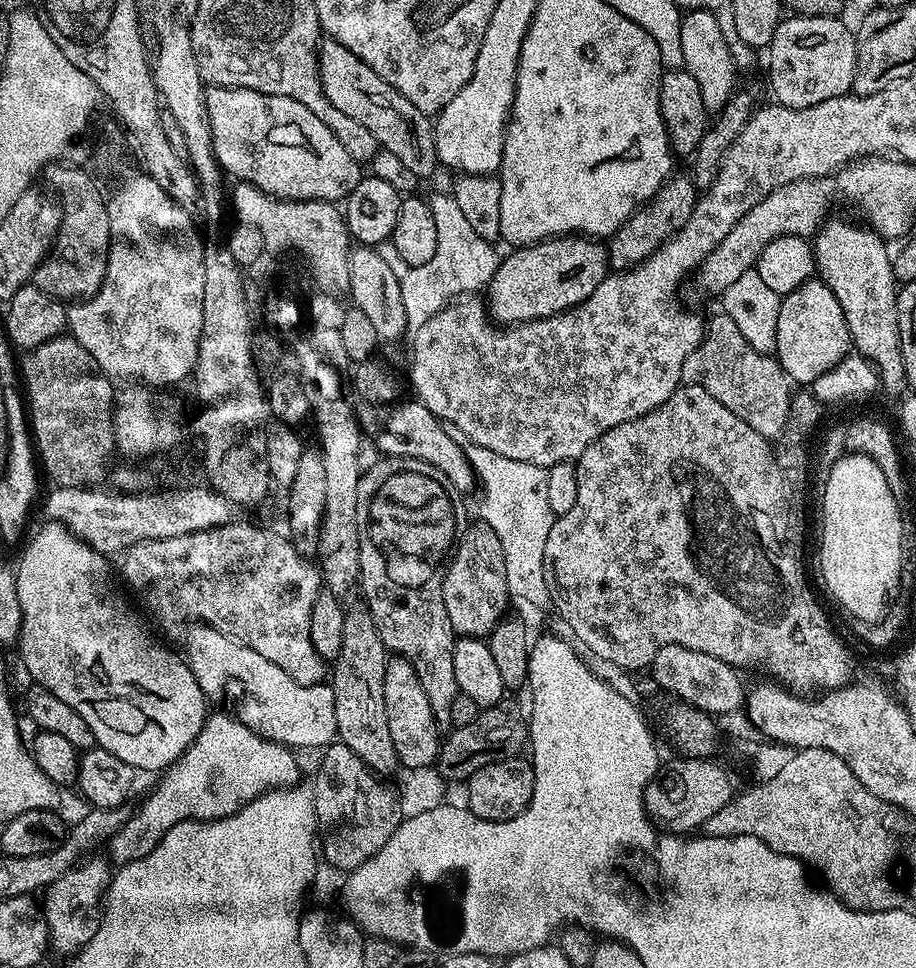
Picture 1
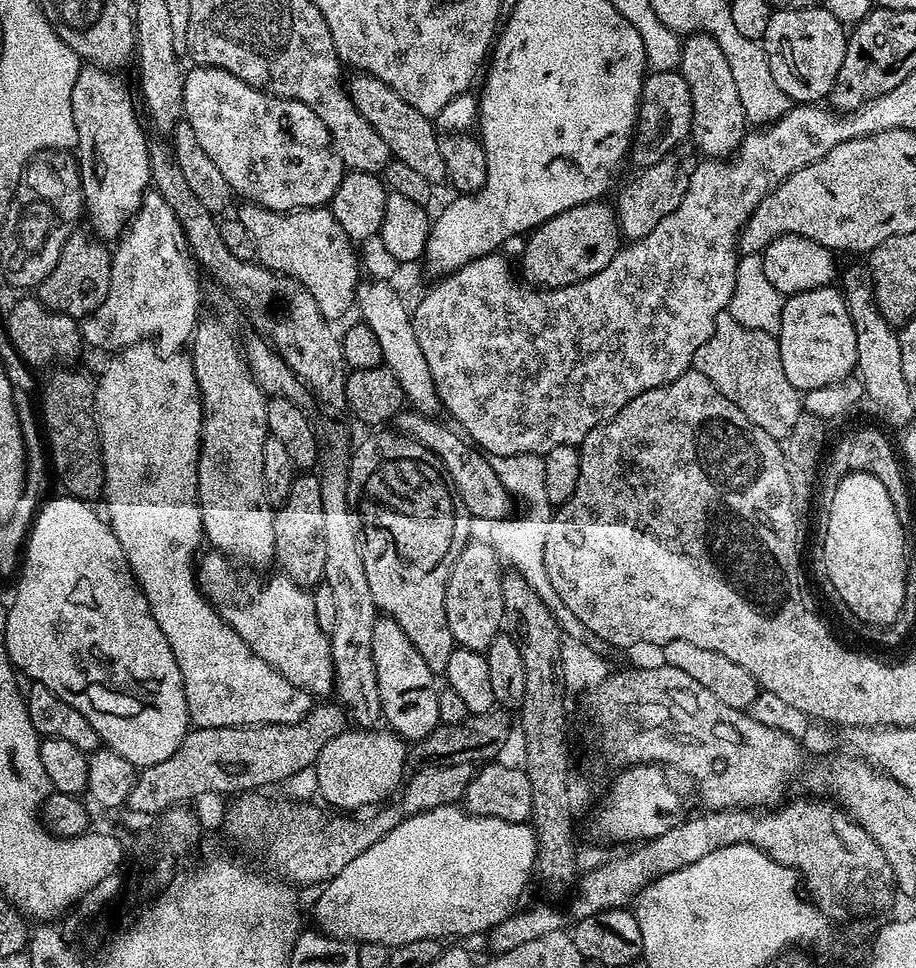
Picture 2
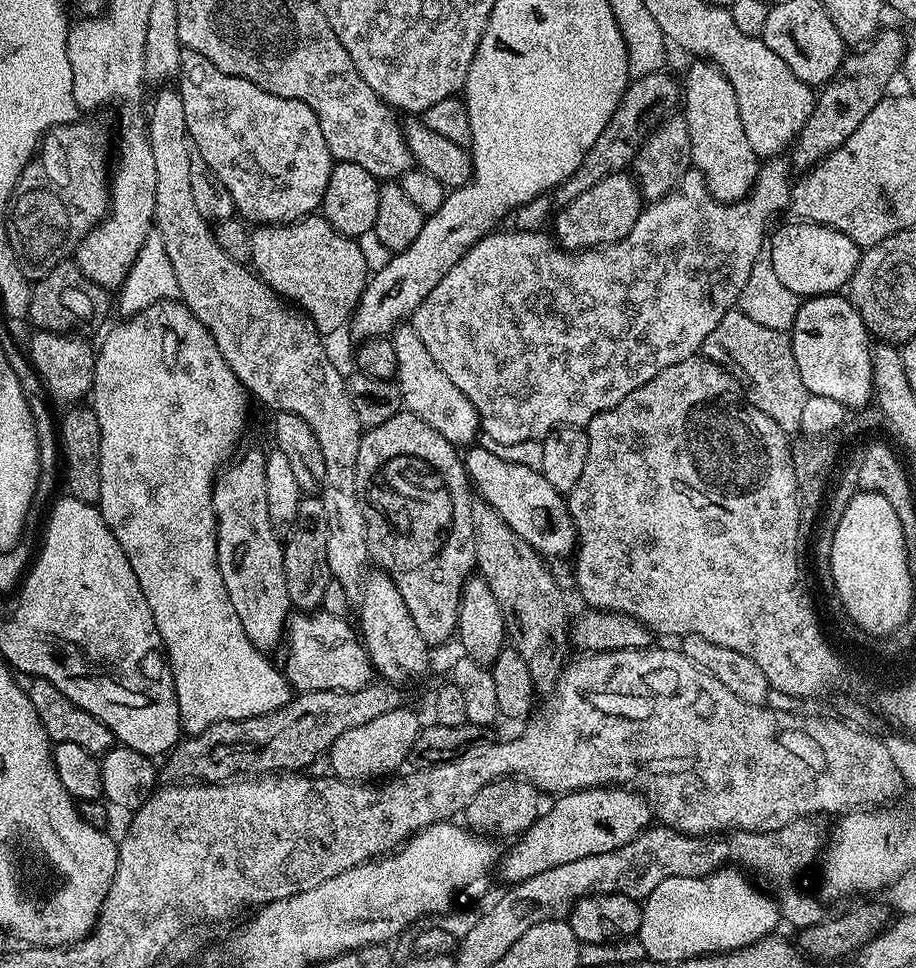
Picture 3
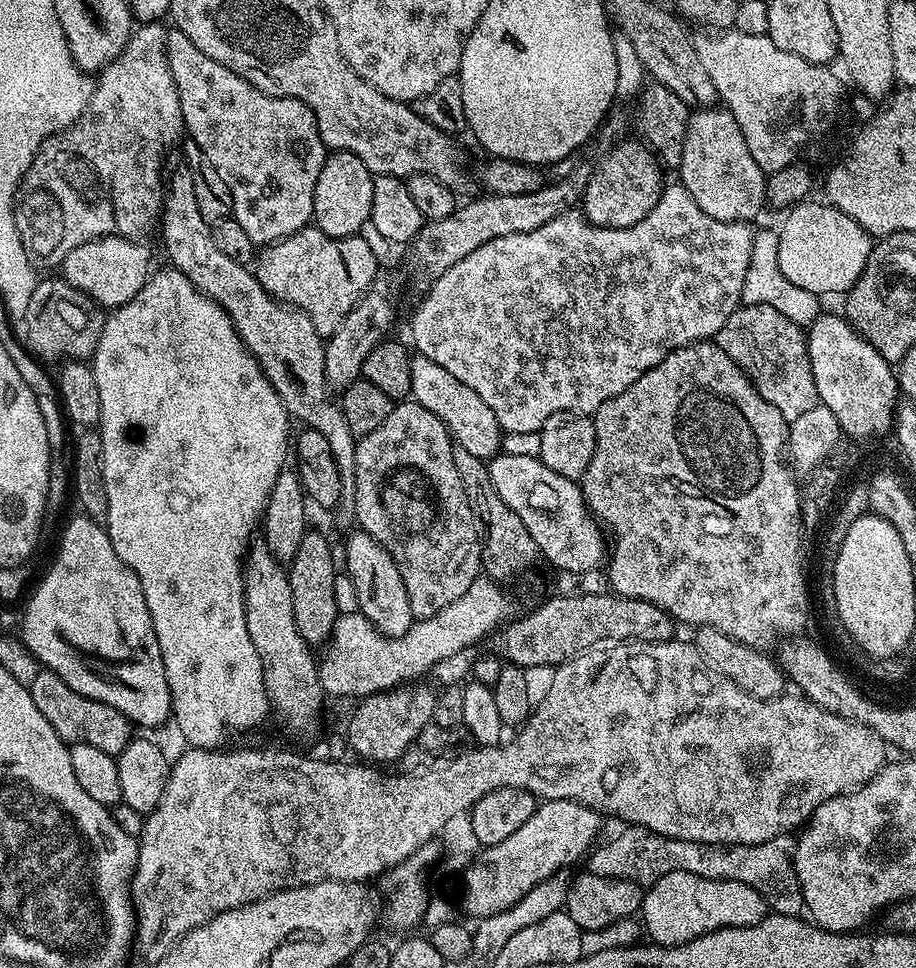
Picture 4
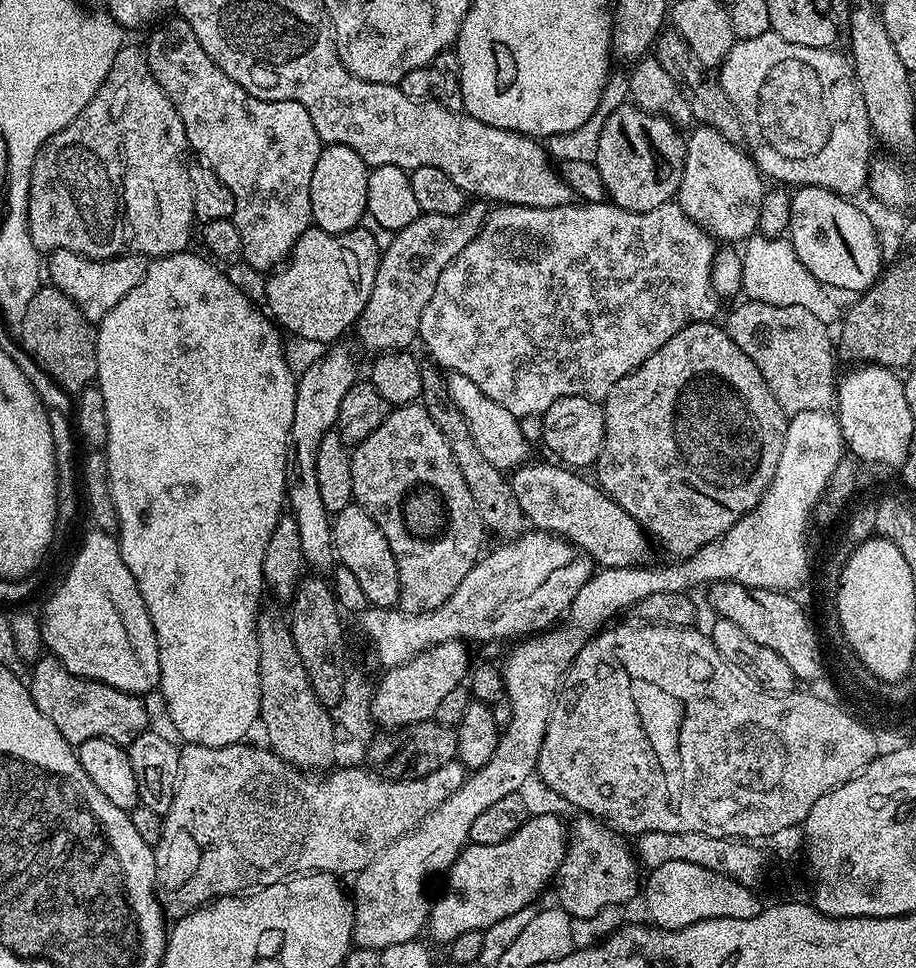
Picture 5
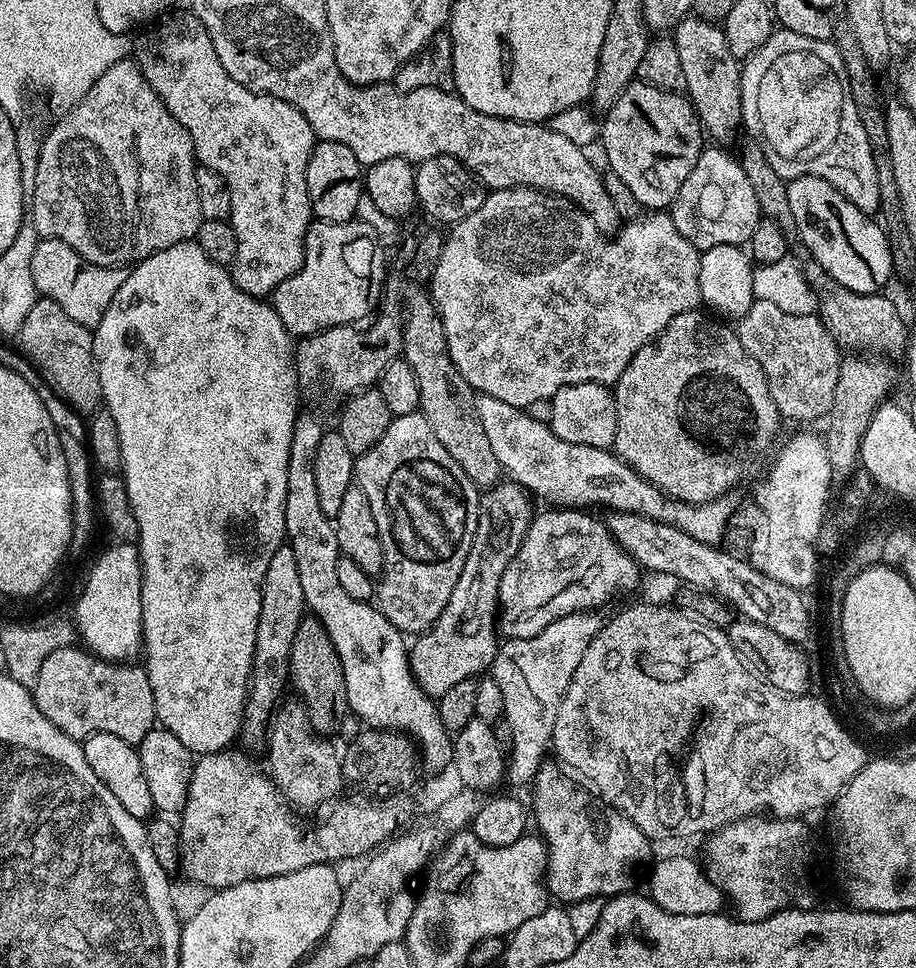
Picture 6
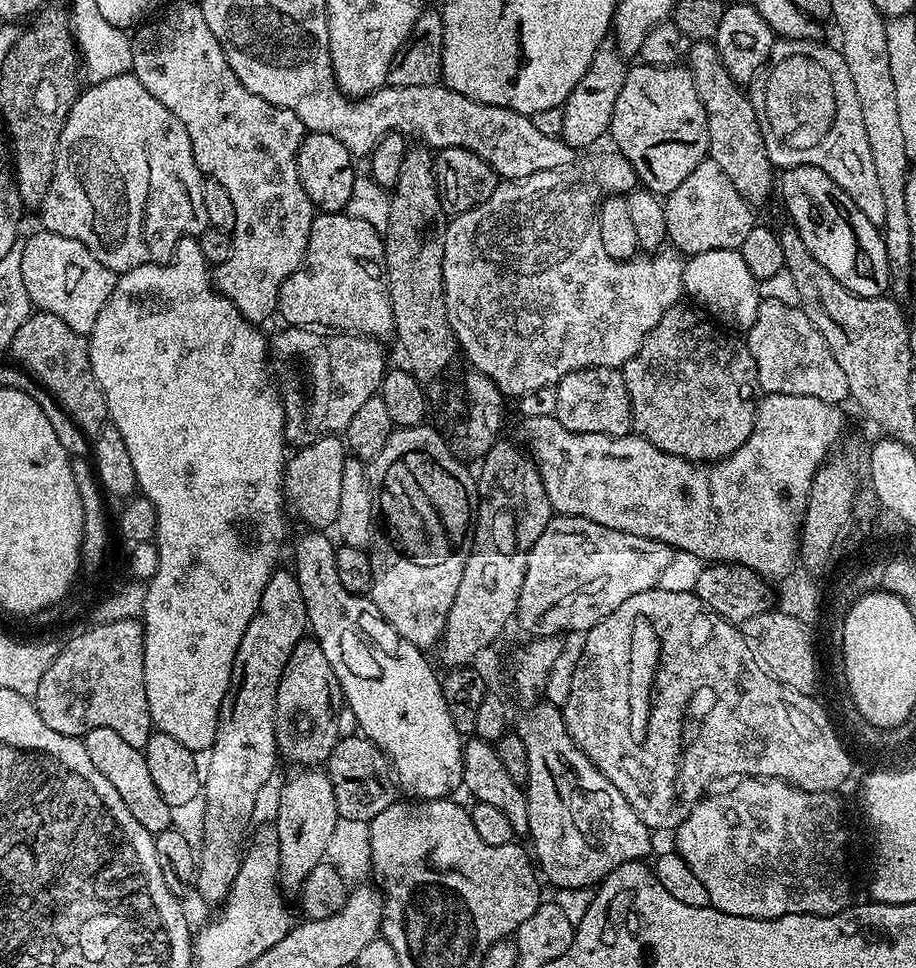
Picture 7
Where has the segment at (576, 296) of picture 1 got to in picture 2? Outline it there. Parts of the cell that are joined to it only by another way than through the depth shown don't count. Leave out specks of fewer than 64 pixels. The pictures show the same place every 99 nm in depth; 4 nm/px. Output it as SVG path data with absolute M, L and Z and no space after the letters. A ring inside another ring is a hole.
M591 200L588 204L564 210L545 224L539 224L524 242L520 268L518 264L519 275L529 285L540 290L565 288L580 284L586 278L598 274L598 270L606 270L606 266L610 266L622 247L620 221L616 219L616 210L611 203Z

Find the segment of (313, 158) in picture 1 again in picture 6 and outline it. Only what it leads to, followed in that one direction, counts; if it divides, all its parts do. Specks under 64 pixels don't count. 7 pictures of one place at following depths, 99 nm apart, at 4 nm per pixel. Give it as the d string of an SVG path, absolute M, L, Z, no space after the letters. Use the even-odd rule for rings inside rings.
M190 10L176 11L165 12L139 33L141 36L134 40L134 59L146 82L150 82L158 98L162 98L166 110L170 110L190 134L197 161L205 168L218 170L218 174L226 178L226 186L230 186L230 223L234 234L238 234L238 254L230 266L232 281L246 294L268 298L287 276L300 269L304 261L304 239L314 219L306 190L306 166L318 137L312 132L310 122L306 122L290 102L261 96L234 82L234 78L226 74L222 62L218 62L206 26L202 26Z

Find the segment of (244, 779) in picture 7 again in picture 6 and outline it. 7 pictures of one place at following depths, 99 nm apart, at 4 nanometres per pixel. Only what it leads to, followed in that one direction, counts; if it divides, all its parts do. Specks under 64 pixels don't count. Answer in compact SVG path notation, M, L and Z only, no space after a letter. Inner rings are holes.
M281 546L274 550L274 558L270 558L270 566L266 566L266 578L262 582L262 610L254 642L252 675L248 677L248 697L244 703L243 738L260 741L265 739L272 713L276 711L281 699L280 691L284 684L286 688L289 683L290 646L294 646L294 634L298 634L298 626L305 615L306 605L302 582L298 579L298 562L294 558L294 550L290 546Z

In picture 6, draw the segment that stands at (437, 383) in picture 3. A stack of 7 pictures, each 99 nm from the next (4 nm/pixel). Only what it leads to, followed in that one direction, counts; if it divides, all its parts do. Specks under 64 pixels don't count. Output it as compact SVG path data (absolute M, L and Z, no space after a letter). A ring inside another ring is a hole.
M483 394L476 397L476 409L482 430L486 430L490 450L494 450L494 458L498 458L501 469L507 475L509 472L512 475L509 477L533 497L541 496L544 500L550 500L551 505L577 510L604 507L612 512L633 512L674 526L690 534L690 538L698 538L698 542L703 544L719 545L724 531L727 528L729 531L734 508L727 504L727 499L683 504L680 500L665 496L649 480L643 480L615 451L565 442L554 434L551 424L541 417L540 421L538 417L531 416L531 411L515 408Z

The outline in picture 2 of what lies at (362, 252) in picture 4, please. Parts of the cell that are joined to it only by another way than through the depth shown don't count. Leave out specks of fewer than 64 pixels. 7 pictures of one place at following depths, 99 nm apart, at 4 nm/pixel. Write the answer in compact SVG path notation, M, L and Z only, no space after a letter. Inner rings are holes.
M241 203L234 212L235 219L250 230L254 238L256 260L301 284L318 302L318 310L329 322L353 311L356 302L356 287L362 282L362 265L358 259L354 241L338 226L331 207L299 208L297 212L275 212L257 204Z

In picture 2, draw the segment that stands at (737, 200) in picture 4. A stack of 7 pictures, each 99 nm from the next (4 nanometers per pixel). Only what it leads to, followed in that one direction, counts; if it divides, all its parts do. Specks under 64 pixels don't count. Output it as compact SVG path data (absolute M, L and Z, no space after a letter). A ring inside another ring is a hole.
M693 32L683 37L678 71L686 78L686 86L690 86L691 143L705 157L731 157L743 142L750 125L742 110L742 98L738 98L738 89L734 87L734 77L726 62L726 54L722 54L718 42L714 42L707 32Z

